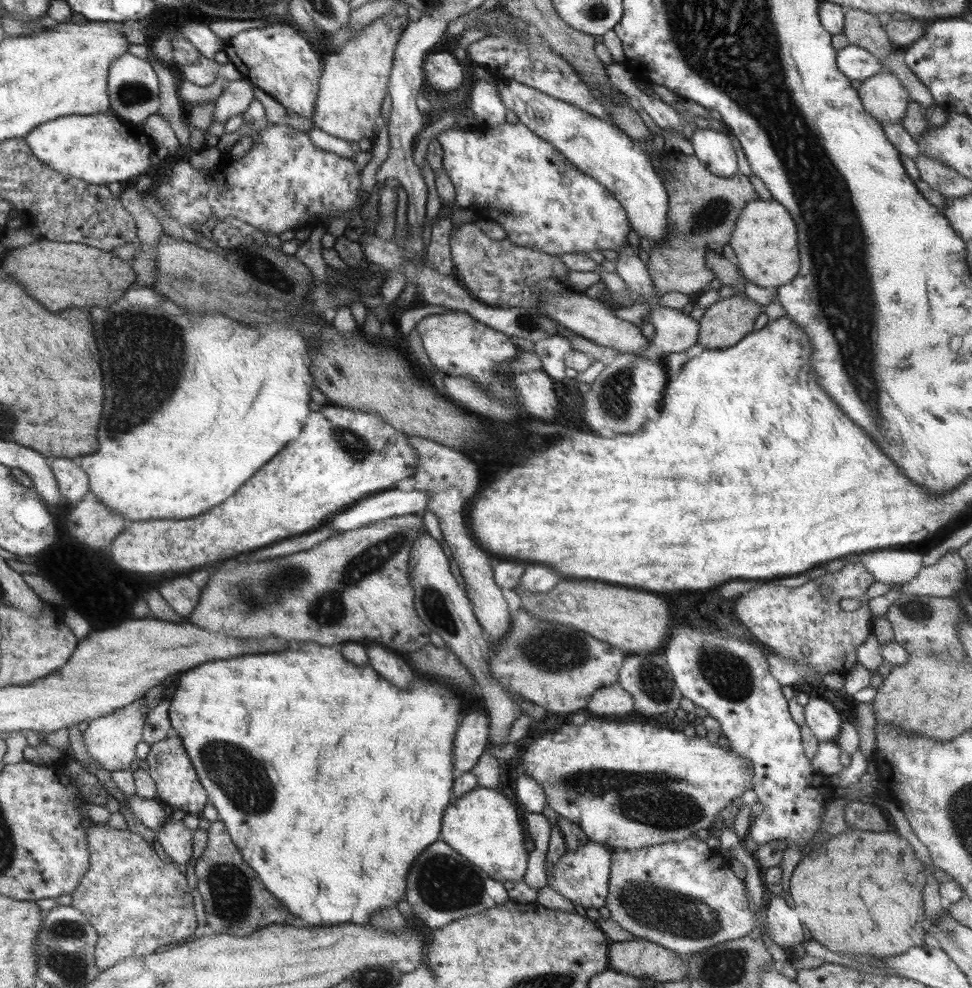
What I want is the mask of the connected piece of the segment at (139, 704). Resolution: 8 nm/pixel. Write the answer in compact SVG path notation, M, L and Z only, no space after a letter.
M142 698L124 708L113 711L108 716L90 720L88 728L83 732L89 756L111 772L128 769L132 760L137 758L136 745L144 740L146 716L148 716L147 702Z

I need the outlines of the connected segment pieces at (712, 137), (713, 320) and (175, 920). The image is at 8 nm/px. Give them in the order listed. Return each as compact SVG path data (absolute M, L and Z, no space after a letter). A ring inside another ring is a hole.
M717 126L708 129L698 127L689 142L692 143L698 160L715 175L728 178L739 172L736 152L729 135L721 132Z
M746 295L720 298L700 318L698 350L726 350L749 332L764 308Z
M90 824L90 850L94 850L94 866L86 874L86 882L74 890L72 906L84 914L96 929L99 939L95 948L96 965L100 971L125 962L126 959L144 957L164 945L177 945L196 930L196 914L186 876L176 864L164 862L140 834L130 830L116 830L114 826Z

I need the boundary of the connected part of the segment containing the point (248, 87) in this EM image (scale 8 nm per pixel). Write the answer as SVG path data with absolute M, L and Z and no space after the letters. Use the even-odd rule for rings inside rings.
M244 78L230 81L228 88L225 88L222 94L213 100L216 104L213 120L226 123L229 118L243 114L255 99L255 87L253 83Z

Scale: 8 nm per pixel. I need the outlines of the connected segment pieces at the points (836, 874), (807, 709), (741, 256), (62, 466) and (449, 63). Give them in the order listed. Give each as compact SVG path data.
M853 829L834 835L834 838L824 842L817 850L811 850L808 856L802 857L790 878L790 893L792 894L792 899L794 899L794 910L806 928L810 930L813 936L812 940L822 943L822 946L825 946L828 950L834 950L834 952L858 954L858 956L866 956L866 958L876 958L874 962L886 962L882 958L888 958L888 956L894 956L894 954L904 954L909 948L921 947L925 944L924 934L927 933L926 926L922 928L920 922L924 920L922 888L926 884L926 874L928 874L927 870L924 864L920 862L920 856L916 854L916 850L896 830L890 832L864 832L864 830Z
M809 698L804 707L805 724L809 726L819 741L832 741L840 732L844 716L823 698Z
M774 198L758 199L744 205L729 244L734 248L738 268L746 280L762 288L778 288L792 282L800 270L798 258L798 232L788 209Z
M53 457L51 465L66 502L74 506L90 491L90 482L86 472L81 469L76 459Z
M430 52L423 64L425 84L436 93L450 93L464 82L463 66L453 53Z

